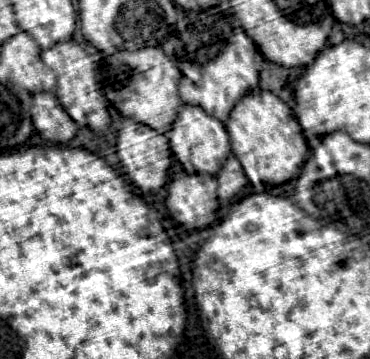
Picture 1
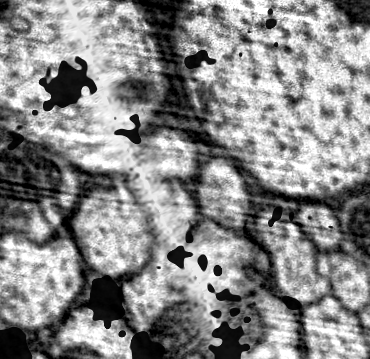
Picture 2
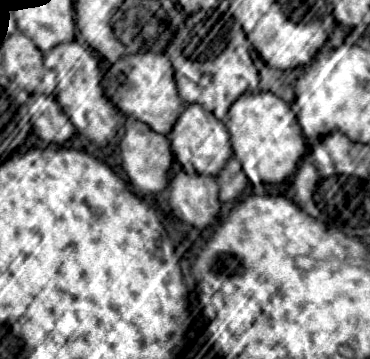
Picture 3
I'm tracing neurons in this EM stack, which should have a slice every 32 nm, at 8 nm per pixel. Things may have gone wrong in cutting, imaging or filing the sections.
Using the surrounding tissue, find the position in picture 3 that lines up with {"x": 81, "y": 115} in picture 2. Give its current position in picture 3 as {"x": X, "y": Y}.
{"x": 290, "y": 255}

